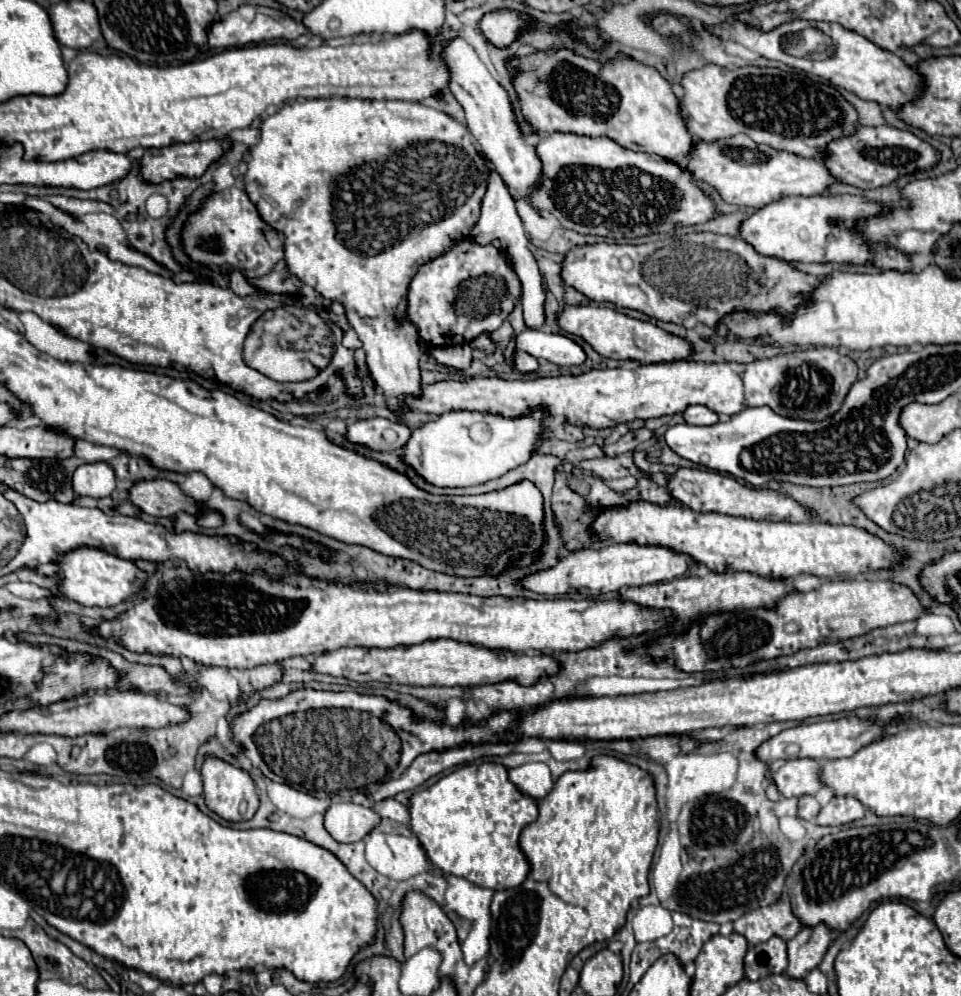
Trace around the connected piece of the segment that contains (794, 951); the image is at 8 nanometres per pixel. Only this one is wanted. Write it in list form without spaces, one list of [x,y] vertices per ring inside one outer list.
[[[826,923],[804,927],[794,939],[788,941],[788,969],[786,975],[804,979],[812,969],[820,965],[832,943],[832,929]]]

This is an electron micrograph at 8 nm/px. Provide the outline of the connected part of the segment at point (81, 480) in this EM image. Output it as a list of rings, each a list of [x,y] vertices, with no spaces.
[[[90,463],[80,465],[74,473],[74,491],[76,495],[88,495],[94,499],[108,497],[116,487],[114,469],[108,463]]]

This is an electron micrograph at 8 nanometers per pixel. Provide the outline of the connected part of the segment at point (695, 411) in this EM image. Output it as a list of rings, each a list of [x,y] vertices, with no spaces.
[[[702,405],[688,407],[684,411],[684,419],[690,425],[714,425],[714,423],[718,423],[718,415],[714,411],[710,411],[708,407],[702,407]]]

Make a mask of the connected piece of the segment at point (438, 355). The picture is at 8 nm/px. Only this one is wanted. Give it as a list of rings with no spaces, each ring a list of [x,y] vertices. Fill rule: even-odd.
[[[468,343],[458,347],[434,347],[434,349],[428,349],[428,355],[432,355],[438,363],[460,371],[468,369],[472,363],[472,347]]]

